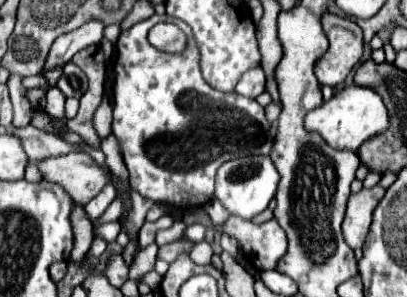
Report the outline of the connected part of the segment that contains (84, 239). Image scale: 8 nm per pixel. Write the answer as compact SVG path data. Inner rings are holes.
M74 204L72 214L70 214L70 222L72 222L72 230L74 230L74 248L70 254L72 262L80 262L82 256L88 252L92 240L94 240L94 228L90 218L86 218L86 212L82 206Z

